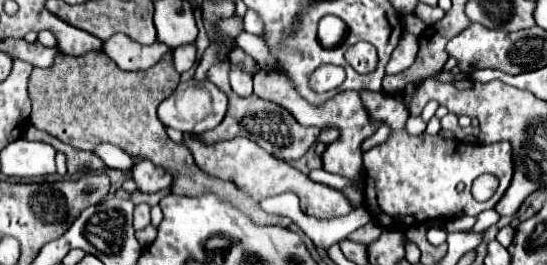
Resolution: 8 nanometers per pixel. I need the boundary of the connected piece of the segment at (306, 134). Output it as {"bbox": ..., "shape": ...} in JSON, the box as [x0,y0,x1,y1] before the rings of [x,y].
{"bbox":[199,65,319,161],"shape":[[[215,65],[207,71],[207,79],[211,83],[215,83],[217,87],[221,87],[223,93],[227,93],[231,105],[227,109],[227,117],[223,119],[223,123],[203,135],[199,135],[199,139],[203,143],[217,143],[221,139],[233,139],[237,135],[243,135],[243,137],[249,137],[251,141],[259,143],[267,153],[283,159],[283,161],[293,161],[293,159],[299,159],[307,153],[307,149],[317,141],[317,135],[319,135],[319,129],[317,127],[303,127],[295,121],[295,117],[291,117],[291,113],[287,113],[287,109],[271,103],[271,101],[263,101],[255,95],[249,95],[249,97],[239,97],[231,91],[229,87],[229,77],[227,77],[227,65]]]}

